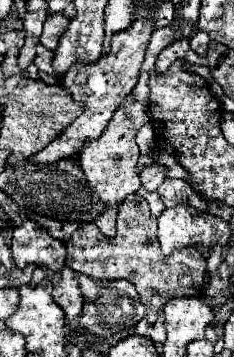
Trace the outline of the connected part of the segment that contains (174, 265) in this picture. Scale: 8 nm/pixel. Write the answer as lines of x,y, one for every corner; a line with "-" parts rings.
139,194
127,196
117,214
117,234
115,238
99,236
99,228
95,224
79,226
73,236
65,242
67,246
67,260
65,264
71,266
75,272
83,272
93,280
129,280
135,284
141,302
147,308
147,322
155,324
159,310
165,306
167,300
173,296
193,296
201,294
203,276
205,276
205,258
197,250
173,252
169,260
161,256
161,248
157,248
157,226
155,218
151,216
150,208
145,198

